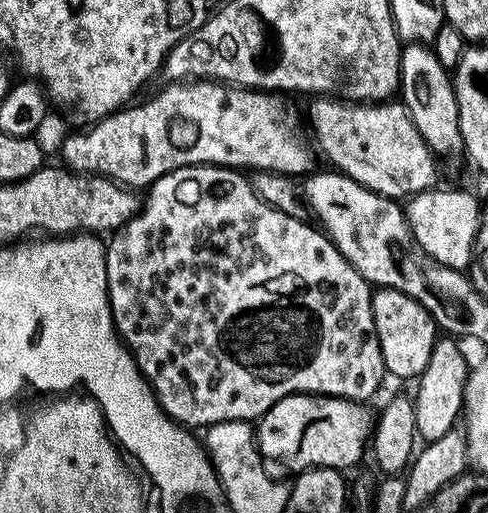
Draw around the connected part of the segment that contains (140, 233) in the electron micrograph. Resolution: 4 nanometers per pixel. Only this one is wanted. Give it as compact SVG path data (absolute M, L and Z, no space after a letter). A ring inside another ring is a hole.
M181 165L177 169L172 169L167 175L163 175L158 181L148 186L147 192L143 197L143 208L132 219L126 223L124 227L116 230L108 238L105 245L105 266L107 267L107 287L109 288L109 306L113 312L113 325L117 329L117 335L120 340L124 341L125 346L129 348L129 354L135 359L137 370L148 381L152 387L157 402L163 407L163 411L171 420L176 421L179 425L186 427L194 427L193 425L201 425L200 427L208 427L215 423L223 423L224 421L248 421L260 419L263 414L268 411L276 401L283 399L292 393L320 393L326 397L346 397L348 401L368 402L369 396L376 394L380 390L383 382L386 380L385 364L383 363L383 351L379 347L379 339L375 331L375 319L373 318L373 294L368 281L363 279L363 275L359 275L359 271L355 271L355 267L351 267L351 263L347 263L345 256L333 246L332 241L325 236L320 228L309 226L308 220L300 221L291 215L287 215L283 211L279 211L275 207L271 207L263 199L259 199L259 195L252 187L250 178L244 172L231 169L223 165Z

